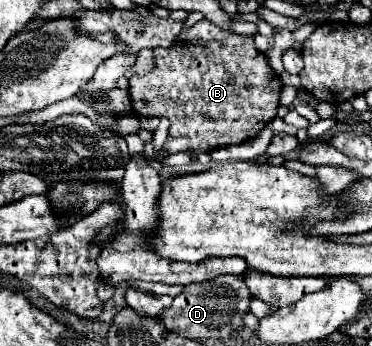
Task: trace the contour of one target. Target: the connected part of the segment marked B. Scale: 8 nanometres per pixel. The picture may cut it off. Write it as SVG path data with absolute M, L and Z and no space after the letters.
M203 19L185 31L185 43L189 47L169 47L155 49L155 69L149 75L137 77L133 75L129 81L131 105L135 115L139 117L167 117L171 126L165 151L175 153L207 153L217 147L239 145L247 139L253 139L255 133L267 127L271 119L277 115L281 79L271 69L267 57L255 49L251 35L237 35L233 31L223 31L211 21Z

